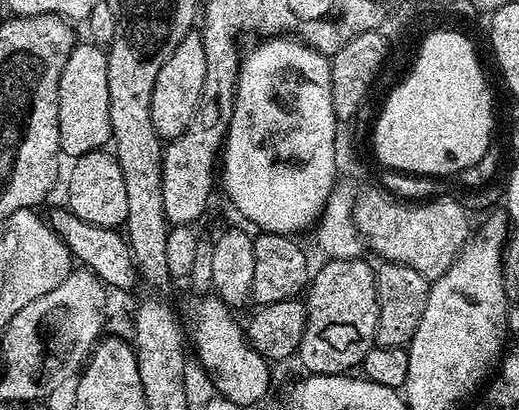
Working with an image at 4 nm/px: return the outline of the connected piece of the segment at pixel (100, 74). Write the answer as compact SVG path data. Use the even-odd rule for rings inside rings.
M77 42L76 48L66 57L62 77L58 81L58 141L60 155L75 161L81 155L107 148L112 141L110 129L110 84L106 82L108 72L108 52L95 42Z

